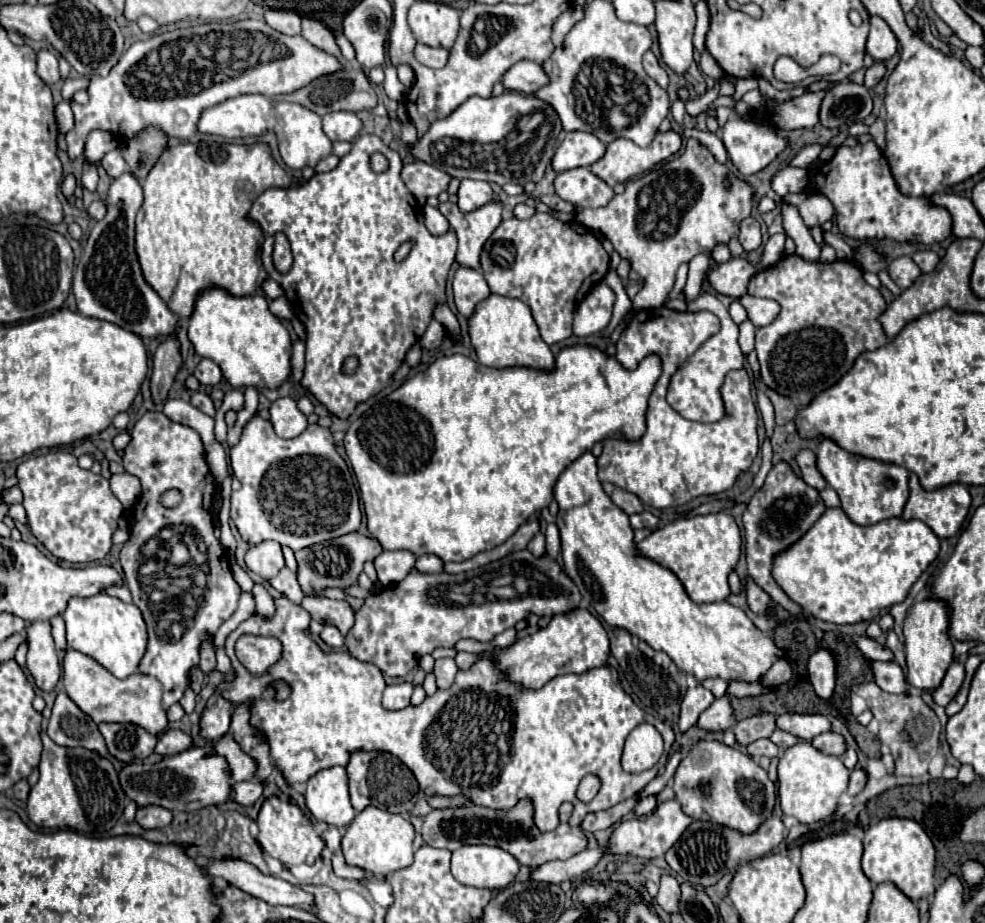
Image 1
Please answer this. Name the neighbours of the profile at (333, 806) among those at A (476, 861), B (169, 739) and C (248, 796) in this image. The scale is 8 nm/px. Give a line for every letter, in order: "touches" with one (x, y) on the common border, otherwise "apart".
A: apart
B: apart
C: apart

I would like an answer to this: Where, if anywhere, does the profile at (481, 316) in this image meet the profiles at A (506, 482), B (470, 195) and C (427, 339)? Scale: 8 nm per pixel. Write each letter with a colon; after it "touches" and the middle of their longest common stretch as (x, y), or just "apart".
A: touches (518, 366)
B: apart
C: apart

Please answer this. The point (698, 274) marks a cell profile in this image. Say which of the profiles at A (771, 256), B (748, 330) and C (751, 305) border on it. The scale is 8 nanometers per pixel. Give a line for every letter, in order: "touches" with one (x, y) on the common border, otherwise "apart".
A: apart
B: apart
C: apart

